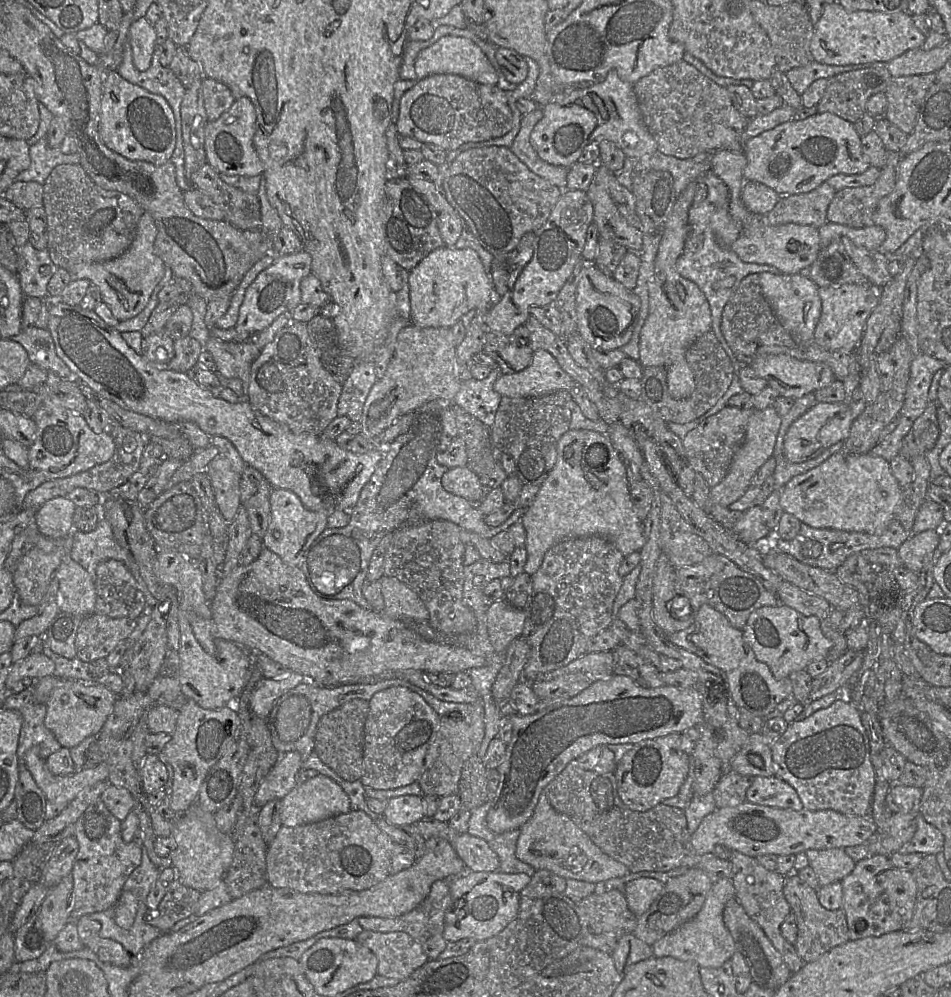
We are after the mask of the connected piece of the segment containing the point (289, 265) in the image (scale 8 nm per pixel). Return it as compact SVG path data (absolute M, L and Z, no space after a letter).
M304 249L280 256L265 270L260 272L247 288L244 301L240 306L239 317L235 325L237 341L244 342L252 334L268 327L285 312L292 311L301 302L300 284L311 272L312 258Z

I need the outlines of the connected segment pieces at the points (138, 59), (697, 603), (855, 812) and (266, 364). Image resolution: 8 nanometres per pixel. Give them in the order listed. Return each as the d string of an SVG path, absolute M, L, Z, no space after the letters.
M145 16L133 21L128 33L128 42L132 49L133 64L137 70L144 72L150 67L156 40L154 25Z
M713 553L701 562L676 569L677 594L688 598L691 612L707 604L721 612L738 629L743 629L750 614L763 606L781 604L776 593L769 591L763 583L751 573L744 571L727 557Z
M848 699L836 700L803 721L790 723L786 732L772 745L776 777L791 785L806 810L834 810L850 816L869 817L877 776L870 758L869 738L858 709Z
M292 321L263 347L250 368L248 401L264 416L285 424L294 434L321 435L338 416L343 385L325 369L306 323Z

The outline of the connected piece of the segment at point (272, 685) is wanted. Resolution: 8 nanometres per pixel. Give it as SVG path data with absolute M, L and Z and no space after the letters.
M291 671L280 678L264 678L259 682L259 686L251 698L253 713L259 718L267 719L274 703L287 691L305 680L307 679L303 675Z

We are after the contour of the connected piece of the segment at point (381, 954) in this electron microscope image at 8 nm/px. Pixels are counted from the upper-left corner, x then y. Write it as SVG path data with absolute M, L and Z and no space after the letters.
M363 930L355 939L378 958L377 975L403 981L429 957L422 946L406 932Z

